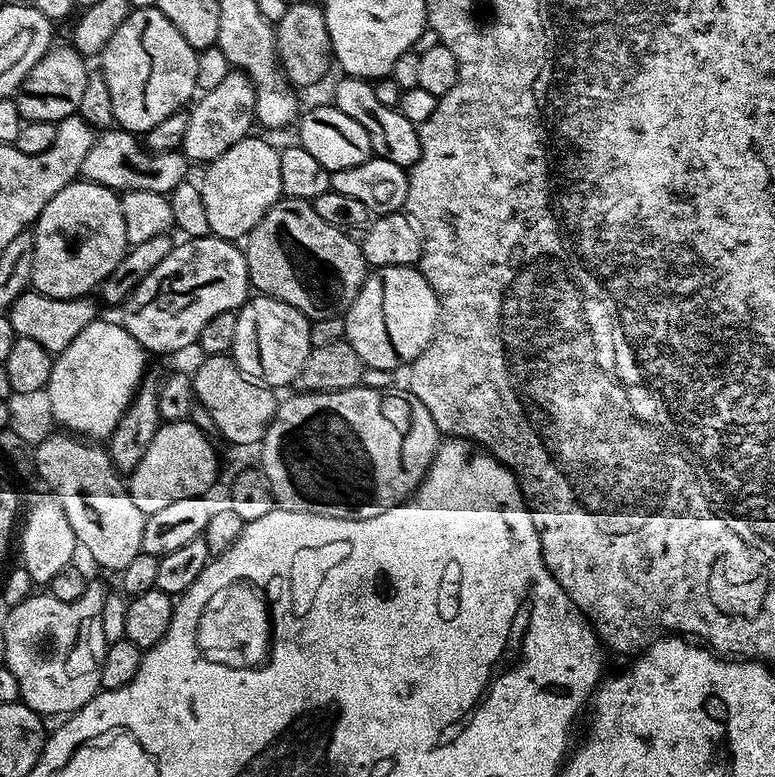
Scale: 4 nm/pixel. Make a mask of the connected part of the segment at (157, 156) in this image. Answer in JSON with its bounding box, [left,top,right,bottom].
[82,126,190,194]

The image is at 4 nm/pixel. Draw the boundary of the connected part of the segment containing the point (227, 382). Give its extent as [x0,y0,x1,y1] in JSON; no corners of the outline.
[191,355,277,445]

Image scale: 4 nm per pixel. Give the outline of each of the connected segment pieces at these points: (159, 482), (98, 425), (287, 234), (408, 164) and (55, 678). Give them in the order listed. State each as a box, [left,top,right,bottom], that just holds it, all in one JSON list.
[[130,420,216,514],[46,318,144,442],[242,200,366,321],[334,78,422,170],[2,582,109,718]]

